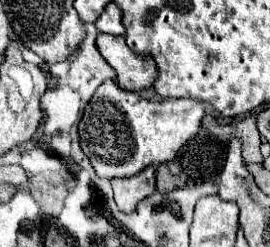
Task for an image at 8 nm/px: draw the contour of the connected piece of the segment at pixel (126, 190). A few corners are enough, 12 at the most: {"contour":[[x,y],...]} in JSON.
{"contour":[[154,165],[112,179],[118,209],[130,213],[156,189]]}

